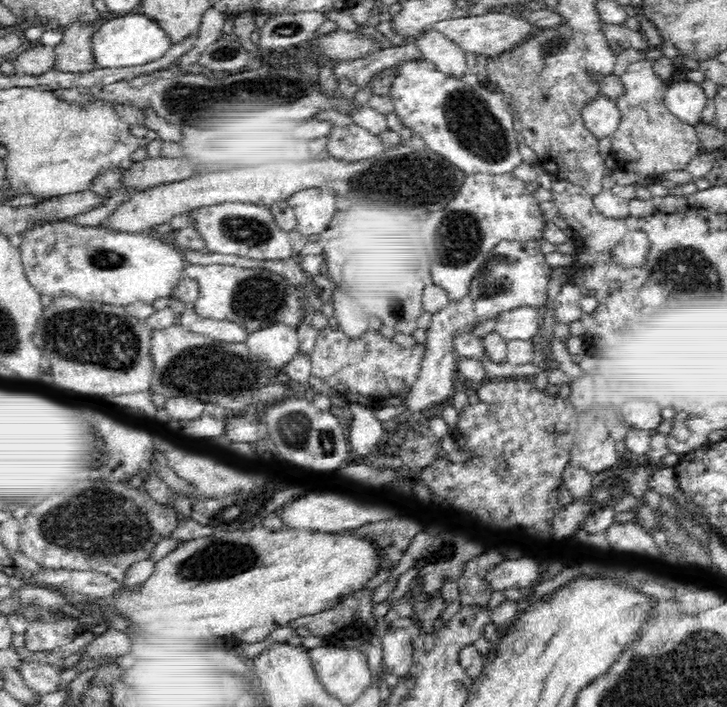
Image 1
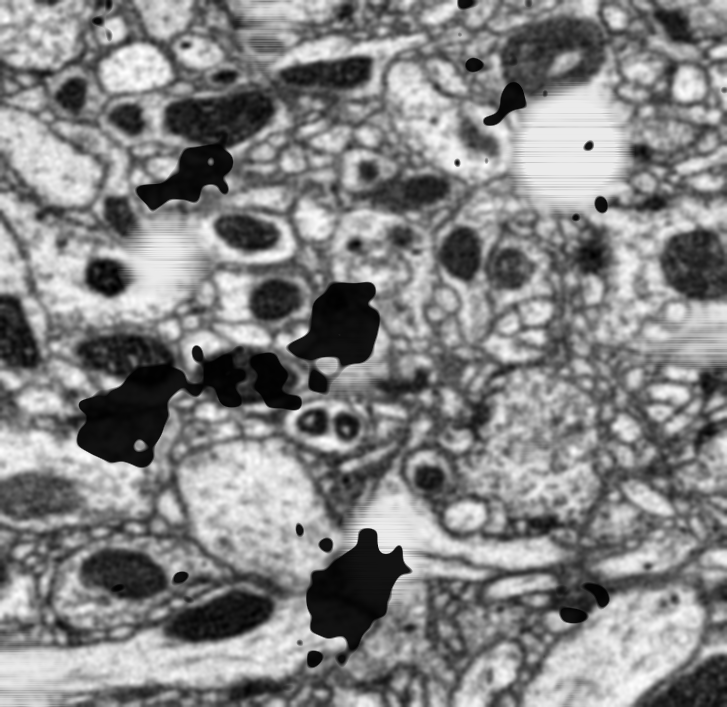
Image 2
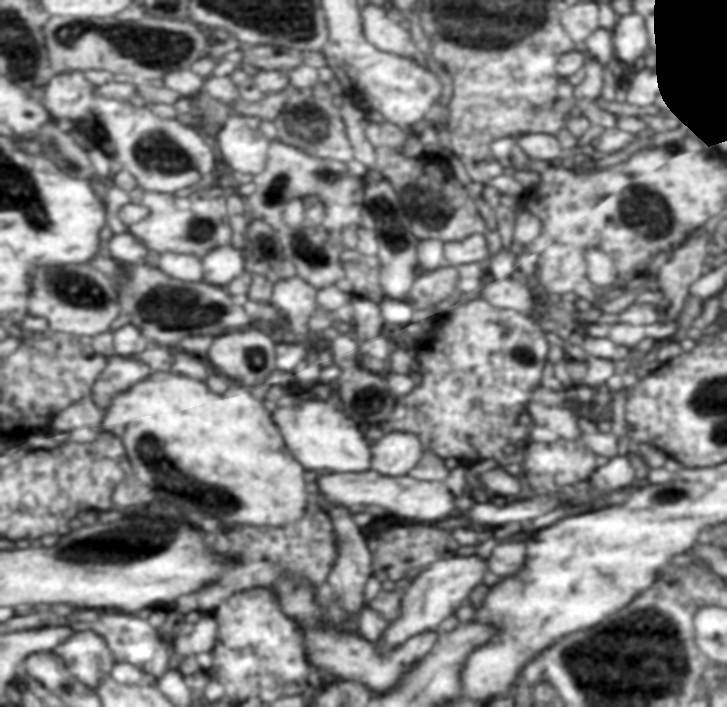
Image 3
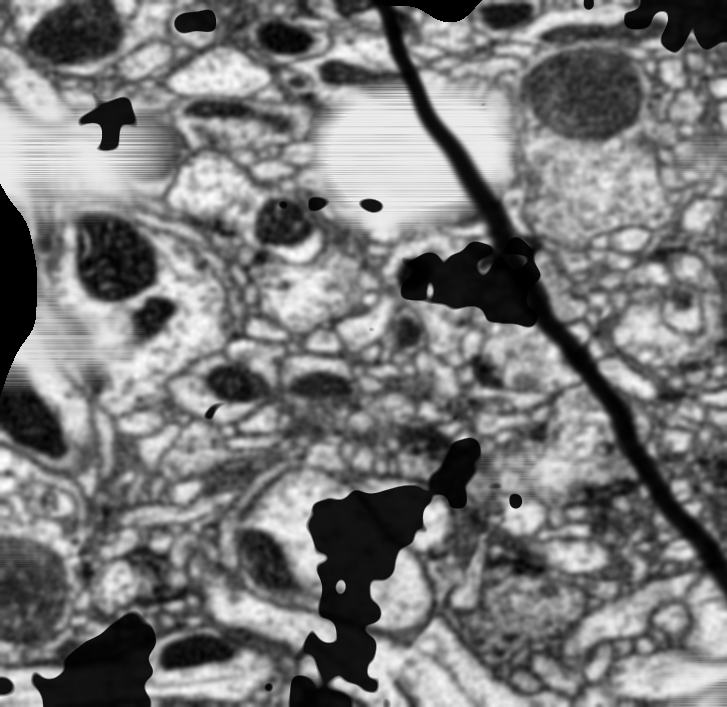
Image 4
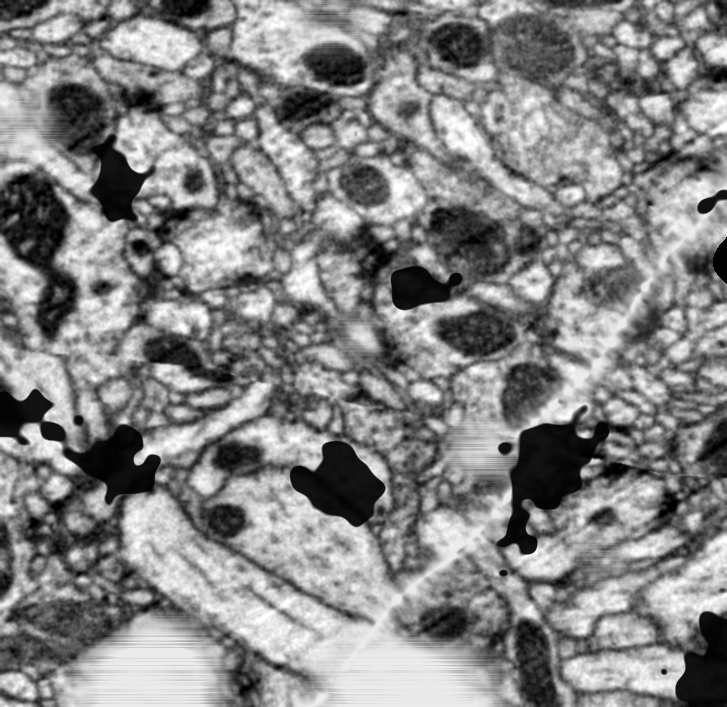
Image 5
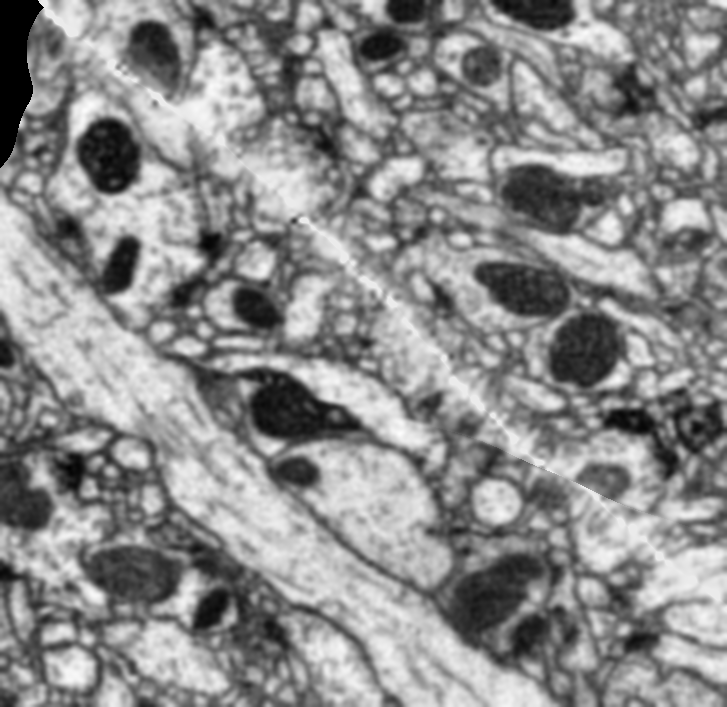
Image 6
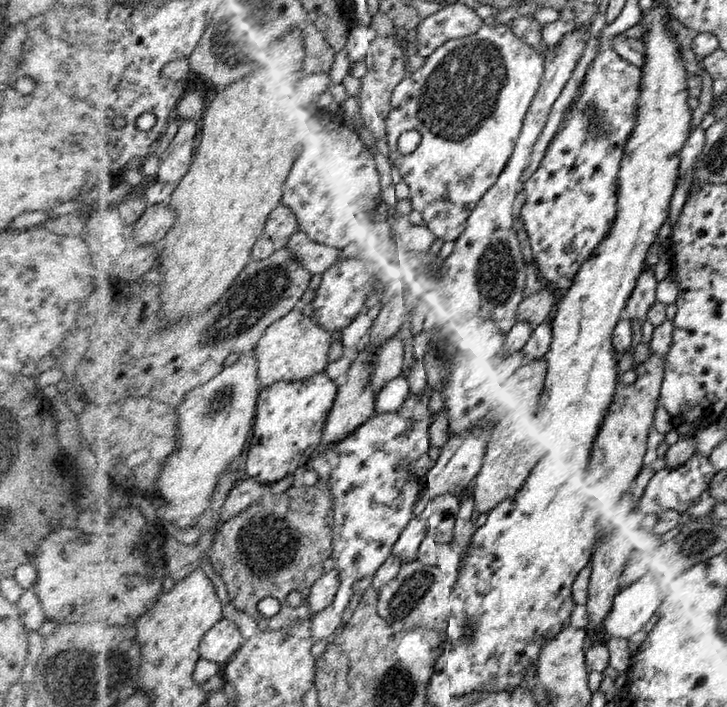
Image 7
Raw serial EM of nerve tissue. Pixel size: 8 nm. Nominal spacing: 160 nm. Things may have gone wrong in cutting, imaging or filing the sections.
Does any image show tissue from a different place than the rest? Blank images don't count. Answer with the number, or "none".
7

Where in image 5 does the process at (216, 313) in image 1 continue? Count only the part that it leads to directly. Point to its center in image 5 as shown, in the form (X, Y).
(227, 248)

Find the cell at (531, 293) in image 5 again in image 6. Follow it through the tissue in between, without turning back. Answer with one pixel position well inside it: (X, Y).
(609, 231)

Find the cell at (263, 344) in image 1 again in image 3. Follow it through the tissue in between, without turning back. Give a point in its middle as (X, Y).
(224, 265)

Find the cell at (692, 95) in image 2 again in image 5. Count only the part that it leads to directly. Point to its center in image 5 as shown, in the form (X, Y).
(685, 68)

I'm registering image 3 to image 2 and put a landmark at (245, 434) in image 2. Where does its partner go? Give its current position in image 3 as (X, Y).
(160, 365)

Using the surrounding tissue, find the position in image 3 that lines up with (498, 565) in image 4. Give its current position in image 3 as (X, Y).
(368, 510)

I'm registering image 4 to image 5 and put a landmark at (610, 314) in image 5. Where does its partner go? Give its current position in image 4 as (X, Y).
(683, 323)

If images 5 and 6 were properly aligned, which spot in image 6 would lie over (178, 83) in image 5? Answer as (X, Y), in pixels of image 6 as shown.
(252, 19)

